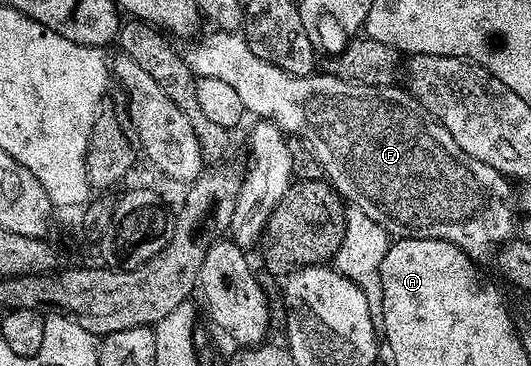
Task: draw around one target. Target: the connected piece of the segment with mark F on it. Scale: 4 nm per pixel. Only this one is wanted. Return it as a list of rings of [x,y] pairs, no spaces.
[[[211,33],[213,34],[207,38],[198,37],[196,40],[190,41],[188,43],[190,46],[183,50],[183,57],[186,65],[189,66],[190,72],[197,78],[223,80],[225,83],[231,84],[231,88],[235,88],[236,94],[243,99],[245,109],[250,115],[257,114],[253,116],[273,122],[280,130],[285,131],[286,135],[301,139],[305,147],[313,153],[315,160],[319,160],[322,175],[327,179],[329,185],[341,195],[342,199],[349,206],[357,206],[363,212],[367,212],[367,216],[371,216],[371,220],[375,220],[375,224],[382,226],[394,239],[434,238],[435,240],[443,240],[444,242],[455,244],[470,258],[482,260],[481,258],[487,257],[489,253],[490,257],[495,248],[500,247],[501,243],[508,242],[514,237],[513,206],[509,203],[510,179],[504,174],[500,174],[495,168],[483,164],[483,160],[475,160],[475,156],[467,156],[467,152],[463,152],[463,148],[459,148],[455,144],[455,140],[451,140],[451,132],[447,132],[447,128],[443,128],[434,118],[430,118],[425,109],[417,103],[416,98],[409,93],[408,89],[401,87],[400,90],[397,84],[365,86],[357,82],[347,82],[342,78],[338,78],[332,72],[326,72],[326,74],[314,72],[307,76],[294,76],[283,72],[281,68],[275,68],[275,64],[271,64],[267,60],[259,60],[259,56],[255,56],[255,52],[251,52],[251,48],[246,44],[244,33]]]

